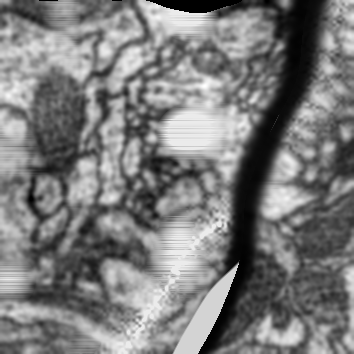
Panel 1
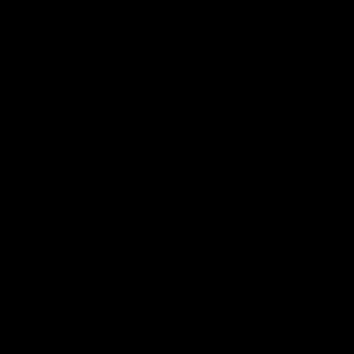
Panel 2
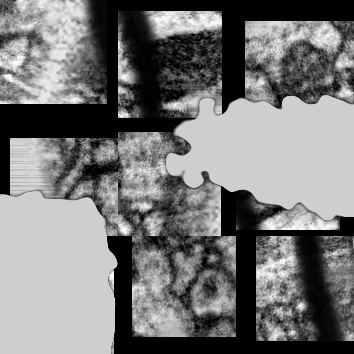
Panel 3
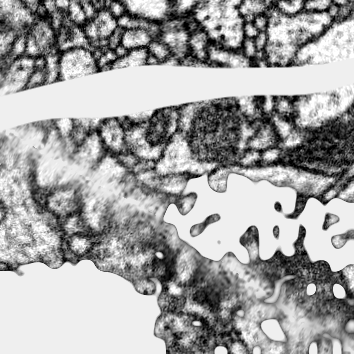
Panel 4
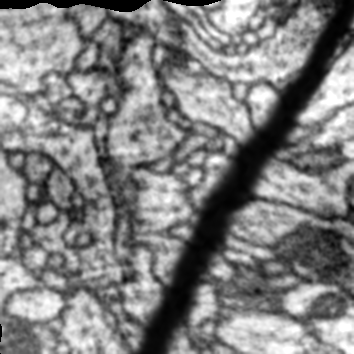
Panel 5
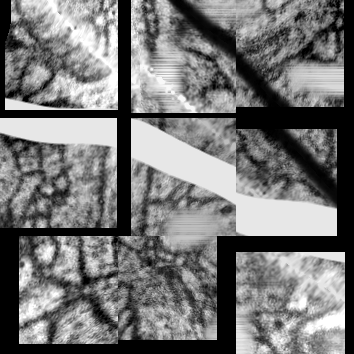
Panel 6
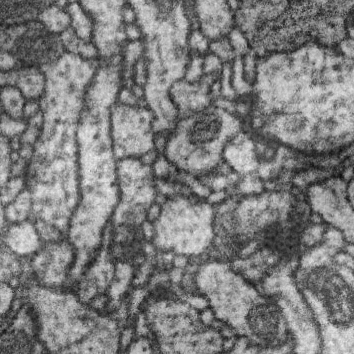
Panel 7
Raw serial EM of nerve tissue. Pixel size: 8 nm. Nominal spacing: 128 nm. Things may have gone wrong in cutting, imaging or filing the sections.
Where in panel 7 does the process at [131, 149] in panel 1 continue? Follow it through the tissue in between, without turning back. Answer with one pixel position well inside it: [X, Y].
[56, 20]

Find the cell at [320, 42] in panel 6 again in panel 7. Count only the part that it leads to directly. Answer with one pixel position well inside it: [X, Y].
[351, 48]

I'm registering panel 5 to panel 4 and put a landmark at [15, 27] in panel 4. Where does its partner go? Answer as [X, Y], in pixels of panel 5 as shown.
[49, 151]

